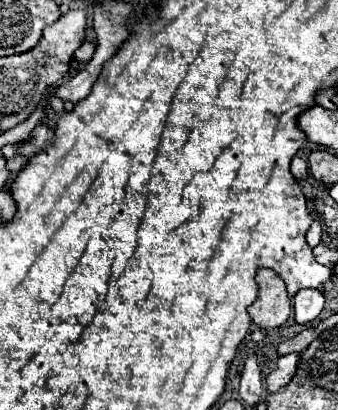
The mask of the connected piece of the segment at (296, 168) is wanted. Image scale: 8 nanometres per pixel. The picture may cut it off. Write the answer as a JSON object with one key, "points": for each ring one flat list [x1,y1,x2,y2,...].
{"points":[[295,157,295,159,291,161,291,173,293,173,293,177,295,177,297,181,307,179,307,177,309,177,309,173,307,173,307,163,305,163,301,157]]}

